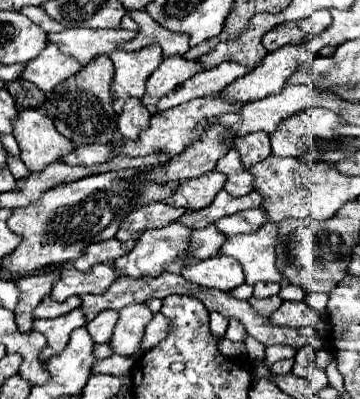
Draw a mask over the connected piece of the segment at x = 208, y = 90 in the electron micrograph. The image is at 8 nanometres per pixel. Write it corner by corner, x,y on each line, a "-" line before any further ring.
224,62
218,64
216,68
204,70
200,74
194,74
192,78
188,78
188,82
180,84
176,90
168,92
160,102
158,102
158,110
168,110
174,108
178,104
184,104
192,98
204,98
204,96
214,96
218,92
222,92
226,86
230,86
230,82
238,80
240,76
246,76
250,70
238,62

